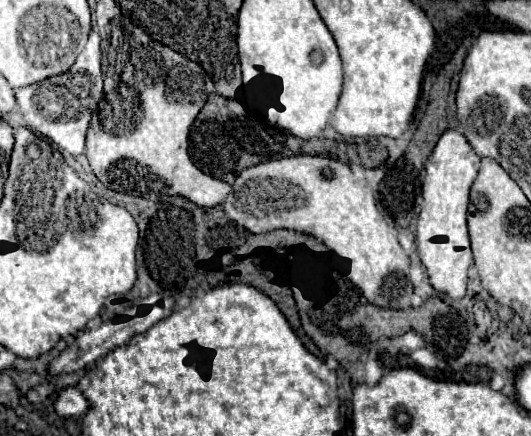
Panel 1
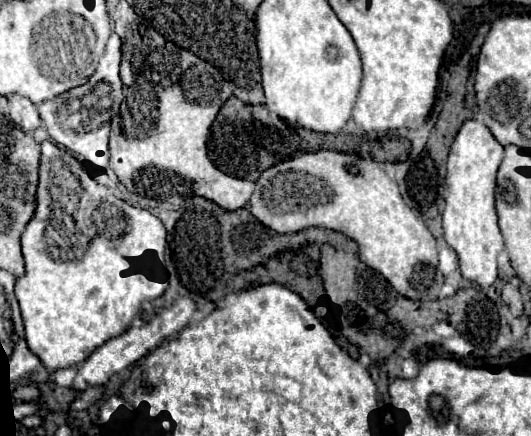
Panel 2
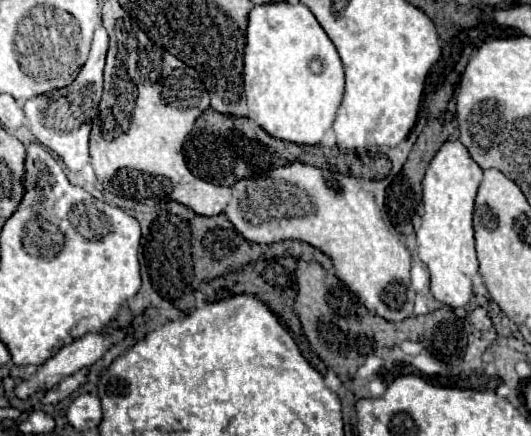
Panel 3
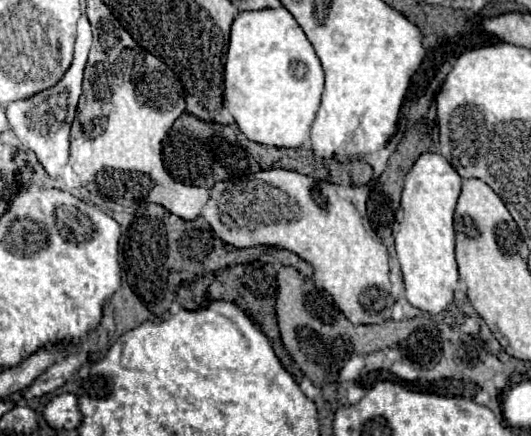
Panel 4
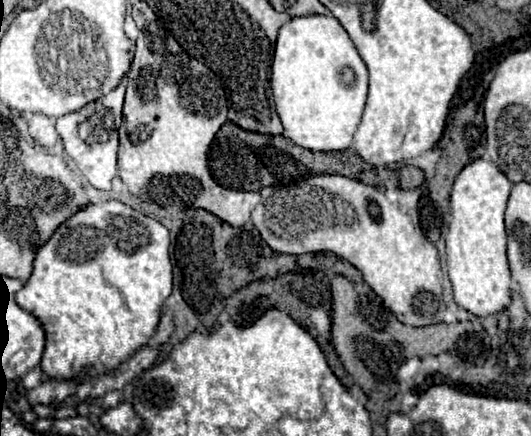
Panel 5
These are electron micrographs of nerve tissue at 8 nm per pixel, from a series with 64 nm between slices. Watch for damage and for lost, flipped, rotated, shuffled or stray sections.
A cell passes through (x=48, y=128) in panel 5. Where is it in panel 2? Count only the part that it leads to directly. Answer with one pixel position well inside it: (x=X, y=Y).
(x=24, y=114)

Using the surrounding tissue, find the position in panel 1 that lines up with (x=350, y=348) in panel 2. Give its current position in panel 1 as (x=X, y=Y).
(x=317, y=357)

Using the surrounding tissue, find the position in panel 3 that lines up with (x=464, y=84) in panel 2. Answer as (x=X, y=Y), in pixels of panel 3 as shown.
(x=446, y=100)

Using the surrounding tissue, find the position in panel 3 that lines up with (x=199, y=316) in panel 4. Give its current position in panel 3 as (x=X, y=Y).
(x=223, y=317)

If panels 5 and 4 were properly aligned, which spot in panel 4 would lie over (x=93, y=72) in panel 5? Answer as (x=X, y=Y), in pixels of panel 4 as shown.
(x=47, y=66)

